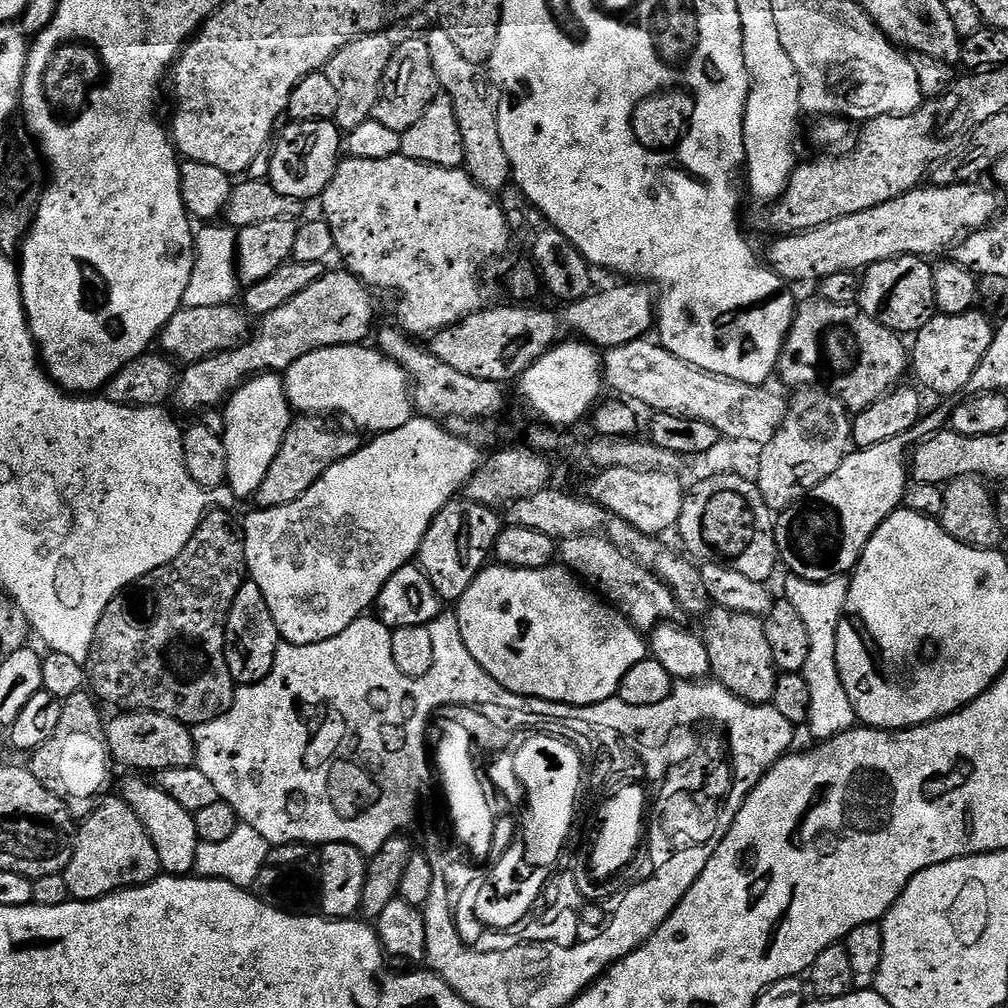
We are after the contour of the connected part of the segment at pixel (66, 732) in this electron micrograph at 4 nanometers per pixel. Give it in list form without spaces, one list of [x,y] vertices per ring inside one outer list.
[[[87,691],[70,694],[70,698],[62,702],[62,718],[58,718],[58,730],[54,730],[47,742],[31,753],[30,771],[34,778],[38,778],[46,790],[65,802],[88,800],[96,795],[99,797],[105,791],[103,788],[108,780],[110,757],[108,739],[104,733],[106,720],[100,717],[99,707],[101,705]]]

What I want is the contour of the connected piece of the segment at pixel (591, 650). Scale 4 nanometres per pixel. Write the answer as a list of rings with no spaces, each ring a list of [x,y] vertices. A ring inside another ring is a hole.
[[[485,567],[455,605],[454,615],[462,630],[462,642],[466,642],[466,650],[474,654],[478,666],[503,686],[505,693],[512,695],[513,692],[516,695],[513,697],[533,696],[536,702],[549,700],[578,708],[611,700],[619,693],[626,670],[638,666],[649,655],[649,645],[630,621],[585,587],[567,567],[556,567]]]

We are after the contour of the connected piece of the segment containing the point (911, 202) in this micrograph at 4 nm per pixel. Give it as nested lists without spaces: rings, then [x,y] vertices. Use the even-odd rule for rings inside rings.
[[[975,183],[955,184],[954,186],[950,186],[949,188],[937,188],[935,186],[921,186],[921,187],[916,188],[912,192],[907,192],[906,194],[902,194],[898,198],[894,198],[890,202],[886,202],[882,206],[874,206],[874,210],[862,210],[862,214],[846,214],[846,218],[838,218],[834,222],[826,222],[825,224],[823,224],[822,226],[818,226],[814,230],[806,230],[805,232],[793,232],[792,235],[790,235],[790,236],[780,236],[779,238],[773,239],[776,241],[774,241],[773,244],[770,245],[768,248],[768,260],[766,259],[767,267],[771,268],[773,272],[776,272],[780,276],[781,281],[784,281],[784,282],[788,282],[788,280],[824,280],[827,278],[827,276],[840,276],[843,274],[843,272],[856,272],[857,271],[856,273],[859,273],[861,270],[866,269],[869,266],[871,266],[871,264],[873,264],[874,262],[882,262],[886,258],[898,258],[899,256],[922,256],[925,258],[935,257],[937,254],[940,254],[940,253],[935,254],[935,252],[940,252],[943,250],[943,248],[948,248],[948,247],[949,247],[948,249],[951,249],[953,247],[953,245],[955,245],[957,243],[957,241],[959,241],[961,239],[961,237],[963,237],[965,235],[965,233],[974,232],[974,231],[976,231],[977,228],[984,228],[988,224],[992,223],[992,221],[996,219],[998,213],[1001,211],[1002,205],[1000,205],[1000,200],[999,200],[999,198],[1001,199],[1001,197],[999,195],[997,195],[997,193],[995,191],[993,191],[993,189],[991,187],[989,187],[990,189],[976,188],[976,187],[980,187],[980,186],[977,186]]]

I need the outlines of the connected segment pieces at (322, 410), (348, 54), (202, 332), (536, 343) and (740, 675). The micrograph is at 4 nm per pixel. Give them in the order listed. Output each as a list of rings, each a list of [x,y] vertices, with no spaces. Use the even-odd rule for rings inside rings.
[[[343,344],[333,348],[319,348],[294,362],[287,372],[283,373],[284,389],[293,409],[300,414],[324,416],[328,412],[337,412],[345,416],[357,429],[365,428],[368,434],[393,432],[406,422],[414,419],[412,389],[407,372],[398,362],[389,360],[383,352],[364,344]]]
[[[384,32],[360,36],[339,49],[327,64],[324,71],[337,92],[337,105],[334,123],[342,132],[357,129],[362,122],[371,119],[373,106],[377,102],[381,80],[386,66],[393,56],[395,43]]]
[[[235,303],[194,306],[193,308],[181,307],[180,311],[174,314],[174,318],[170,318],[170,322],[166,322],[166,326],[160,329],[158,344],[173,361],[184,360],[185,365],[197,364],[199,360],[205,360],[207,356],[217,356],[220,352],[228,352],[231,348],[237,348],[239,344],[244,343],[250,335],[250,324],[248,328],[248,323],[250,323],[248,313]]]
[[[489,306],[481,307],[479,312],[472,312],[469,316],[466,316],[459,320],[456,324],[451,324],[449,328],[443,328],[441,332],[435,333],[430,340],[430,350],[438,358],[442,358],[442,362],[446,362],[446,366],[454,366],[454,370],[458,370],[462,374],[470,374],[470,378],[482,378],[486,382],[494,382],[495,384],[504,386],[507,385],[507,380],[512,382],[519,381],[522,373],[525,372],[531,364],[538,359],[539,356],[544,355],[545,352],[549,352],[550,349],[555,348],[560,336],[560,320],[552,312],[543,312],[540,308],[528,308],[532,306],[520,306],[524,308],[488,308]]]
[[[716,606],[709,611],[706,623],[708,625],[705,626],[704,632],[702,631],[702,639],[710,654],[711,675],[714,677],[715,683],[721,684],[747,704],[772,704],[778,669],[774,662],[774,654],[770,654],[770,646],[766,642],[763,619]]]

